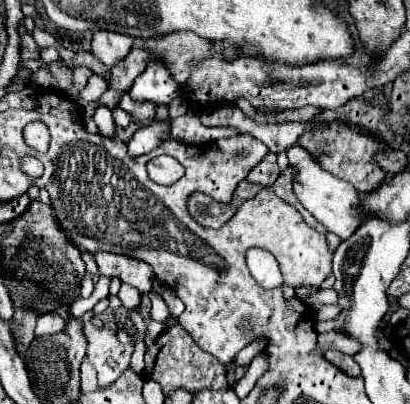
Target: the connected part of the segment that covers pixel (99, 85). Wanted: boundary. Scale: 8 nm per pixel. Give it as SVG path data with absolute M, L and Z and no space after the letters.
M90 77L88 83L86 83L86 87L78 93L78 99L88 101L88 103L98 101L106 89L108 89L108 87L106 87L106 81L104 81L102 77Z

